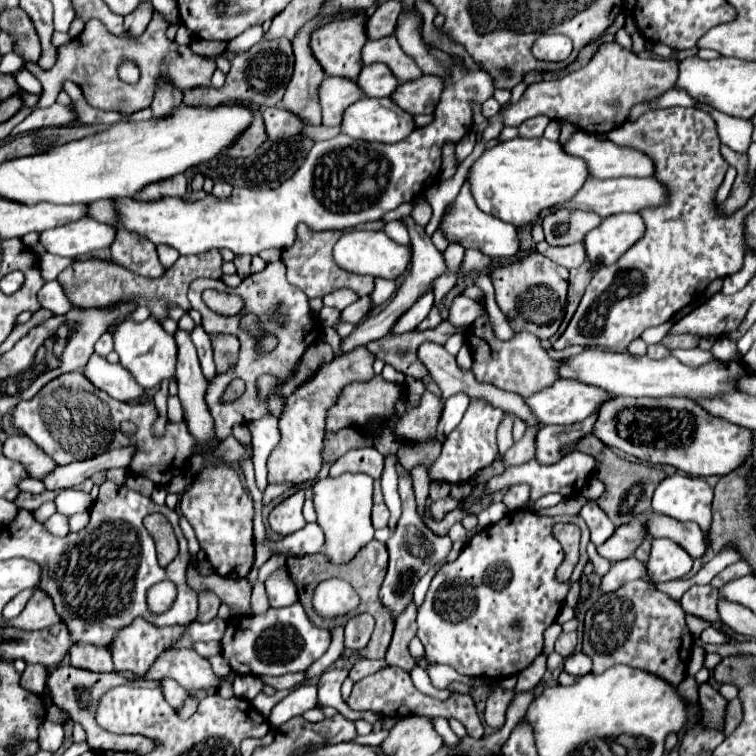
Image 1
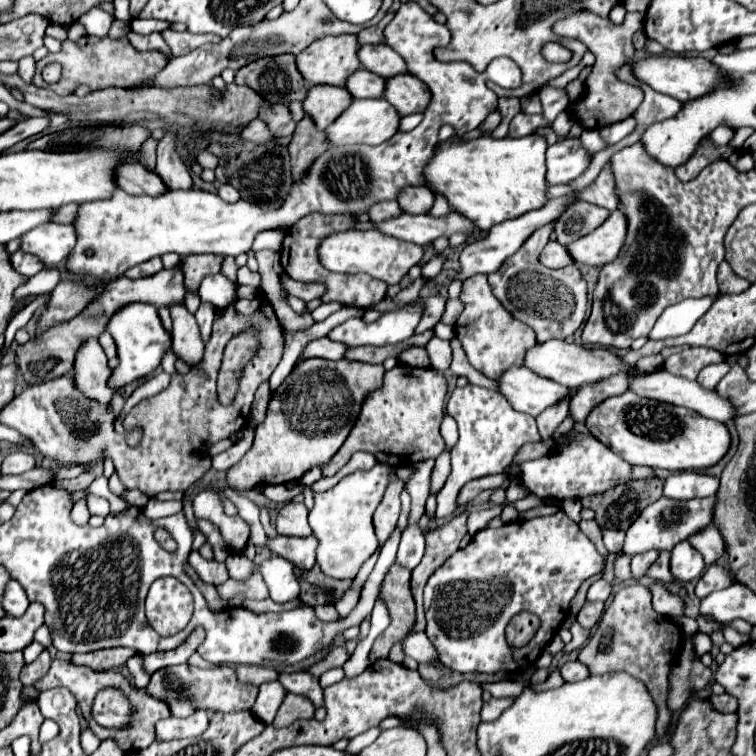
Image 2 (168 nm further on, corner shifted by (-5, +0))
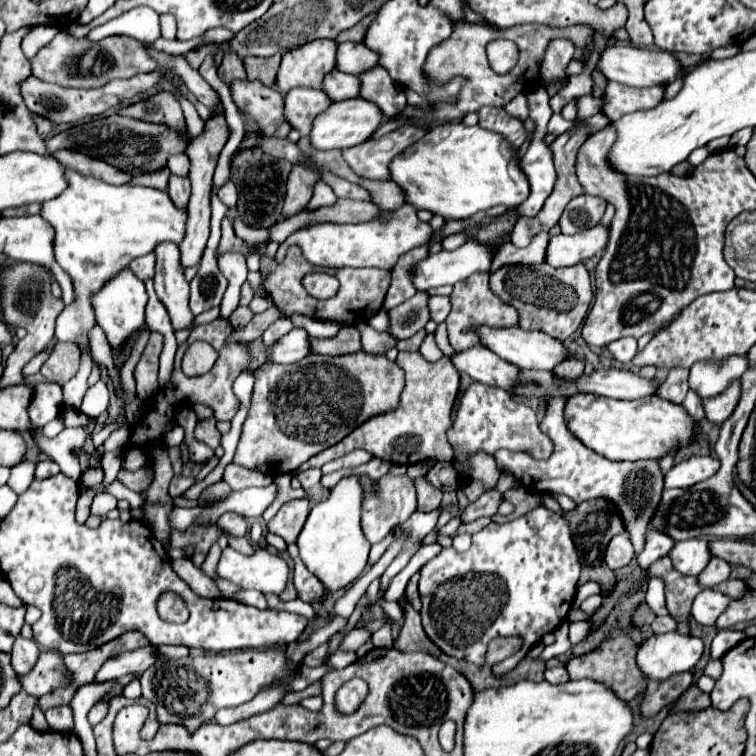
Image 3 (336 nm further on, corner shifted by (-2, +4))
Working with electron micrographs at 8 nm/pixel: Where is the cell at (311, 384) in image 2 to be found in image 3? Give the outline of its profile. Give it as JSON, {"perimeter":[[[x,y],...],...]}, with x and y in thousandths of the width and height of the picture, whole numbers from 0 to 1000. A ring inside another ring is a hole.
{"perimeter":[[[474,466],[474,468],[468,468],[468,471],[447,471],[447,474],[437,474],[437,471],[423,471],[423,468],[413,468],[413,474],[410,474],[410,476],[402,476],[402,479],[399,479],[399,481],[397,481],[397,479],[392,479],[392,481],[381,481],[381,484],[376,484],[376,481],[354,481],[354,484],[347,484],[347,487],[344,487],[344,489],[339,489],[339,508],[336,508],[336,521],[333,521],[333,537],[331,537],[331,545],[328,545],[328,553],[325,553],[325,558],[323,558],[323,566],[320,566],[320,577],[317,577],[317,585],[315,585],[315,593],[312,593],[312,601],[310,601],[310,608],[307,608],[307,611],[310,611],[310,614],[315,614],[315,616],[323,616],[323,619],[328,619],[328,622],[339,622],[339,624],[347,624],[347,627],[352,627],[352,630],[373,630],[373,627],[384,627],[384,624],[389,624],[389,622],[394,622],[394,619],[397,619],[397,616],[399,616],[399,614],[402,614],[402,611],[405,611],[405,608],[410,608],[410,606],[413,606],[413,603],[418,603],[418,601],[421,601],[421,598],[426,598],[426,595],[431,595],[431,593],[437,593],[437,590],[442,590],[442,587],[447,587],[447,585],[450,585],[450,582],[452,582],[452,579],[458,579],[458,577],[460,577],[460,574],[463,574],[463,571],[466,571],[466,569],[468,569],[468,566],[474,566],[474,563],[476,563],[476,561],[479,561],[479,558],[484,558],[484,556],[487,556],[487,553],[489,553],[489,550],[497,550],[497,548],[500,548],[500,545],[511,545],[511,542],[516,542],[516,540],[521,540],[521,534],[526,534],[526,524],[529,524],[529,519],[532,519],[532,508],[534,508],[534,497],[532,497],[532,489],[529,489],[529,487],[526,487],[526,481],[524,481],[524,479],[516,479],[516,476],[513,476],[513,474],[511,474],[511,471],[495,471],[495,468],[484,468],[484,466]],[[426,484],[429,484],[429,487],[426,487]],[[402,519],[405,519],[405,521],[407,521],[407,524],[415,524],[415,526],[413,526],[413,529],[410,529],[410,532],[407,532],[407,526],[405,526],[405,524],[399,524],[399,521],[402,521]],[[402,526],[405,526],[405,532],[402,532],[402,534],[397,534],[397,532],[399,532],[399,529],[402,529]]]}

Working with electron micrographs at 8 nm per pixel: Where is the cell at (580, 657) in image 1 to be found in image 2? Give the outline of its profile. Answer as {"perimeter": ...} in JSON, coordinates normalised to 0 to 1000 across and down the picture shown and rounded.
{"perimeter":[[[758,873],[742,881],[742,894],[747,902],[763,902],[763,899],[774,899],[779,894],[779,886],[769,876]]]}

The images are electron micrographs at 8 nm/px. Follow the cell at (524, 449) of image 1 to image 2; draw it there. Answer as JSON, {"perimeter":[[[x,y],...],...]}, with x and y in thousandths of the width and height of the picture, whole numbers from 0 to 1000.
{"perimeter":[[[742,529],[742,534],[731,534],[731,540],[721,540],[721,545],[710,550],[716,582],[726,582],[737,569],[737,563],[750,553],[750,548],[753,548],[753,529]]]}

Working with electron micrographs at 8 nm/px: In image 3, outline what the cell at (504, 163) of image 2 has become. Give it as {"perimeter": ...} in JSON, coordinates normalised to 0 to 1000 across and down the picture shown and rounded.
{"perimeter":[[[585,164],[571,169],[558,185],[524,206],[516,217],[519,238],[537,254],[537,267],[548,275],[569,278],[590,291],[619,291],[630,280],[653,272],[688,272],[701,243],[688,222],[685,198],[659,175],[632,167]]]}

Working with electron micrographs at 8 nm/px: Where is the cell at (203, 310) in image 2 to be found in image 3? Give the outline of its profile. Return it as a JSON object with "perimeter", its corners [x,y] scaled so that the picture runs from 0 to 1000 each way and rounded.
{"perimeter":[[[288,246],[280,249],[280,296],[278,296],[278,315],[275,325],[270,331],[270,341],[262,352],[262,362],[251,373],[251,410],[257,418],[288,405],[294,399],[294,392],[299,386],[302,370],[294,365],[294,360],[286,352],[286,325],[291,317],[291,294],[299,286],[302,275],[288,262]]]}

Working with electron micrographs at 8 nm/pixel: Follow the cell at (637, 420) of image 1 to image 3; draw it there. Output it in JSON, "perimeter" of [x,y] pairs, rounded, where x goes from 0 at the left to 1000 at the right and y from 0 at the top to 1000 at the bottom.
{"perimeter":[[[762,521],[749,532],[751,566],[786,598],[807,608],[873,608],[910,593],[923,577],[923,558],[902,540],[873,524],[849,529],[815,529],[788,521]]]}

